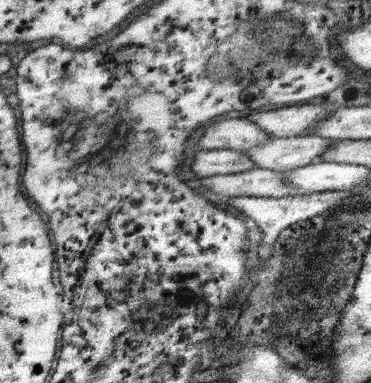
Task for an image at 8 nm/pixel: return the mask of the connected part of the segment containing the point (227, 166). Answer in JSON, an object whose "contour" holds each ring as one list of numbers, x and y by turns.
{"contour":[[200,150,192,158,192,172,196,176,209,177,223,174,238,174,257,167,249,156,235,150]]}

